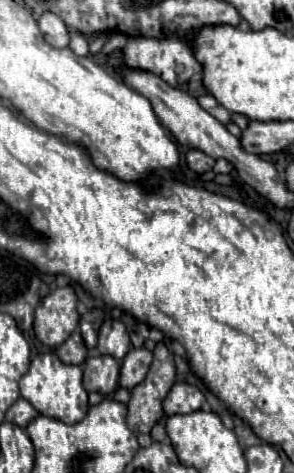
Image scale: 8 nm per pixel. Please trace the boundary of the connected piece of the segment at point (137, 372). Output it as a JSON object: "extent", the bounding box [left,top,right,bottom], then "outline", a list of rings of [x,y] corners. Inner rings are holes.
{"extent":[119,348,153,390],"outline":[[[131,348],[121,364],[121,376],[119,386],[131,390],[135,384],[141,384],[149,372],[153,354],[147,348]]]}

